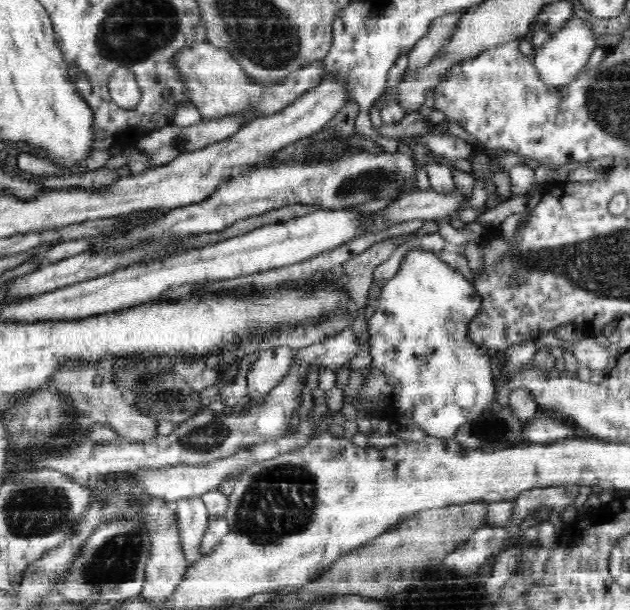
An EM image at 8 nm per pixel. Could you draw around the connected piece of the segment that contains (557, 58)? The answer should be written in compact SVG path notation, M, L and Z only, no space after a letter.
M572 18L540 48L536 48L533 56L536 72L548 89L568 86L588 66L590 55L596 49L594 30L590 28L588 19Z

